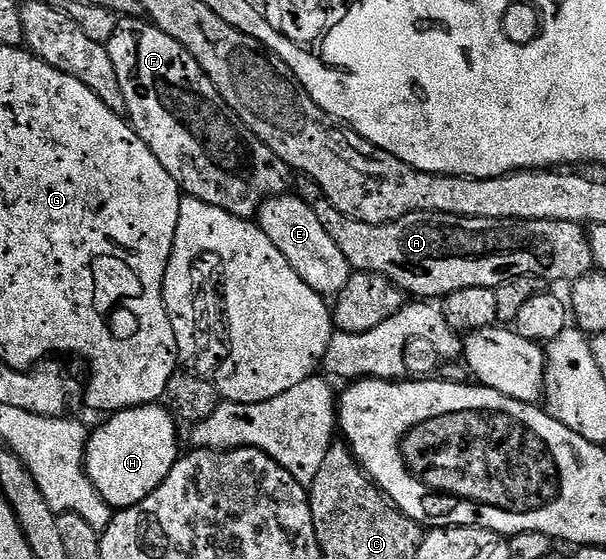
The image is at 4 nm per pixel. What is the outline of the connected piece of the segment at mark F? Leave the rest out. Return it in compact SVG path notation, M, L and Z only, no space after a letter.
M124 17L117 20L116 30L114 35L110 35L107 47L110 63L114 63L114 71L118 75L118 87L122 91L124 113L127 120L130 122L133 131L142 139L142 143L146 143L146 147L150 147L150 151L154 151L154 159L158 159L158 163L162 163L162 167L166 167L170 179L174 179L174 183L178 183L181 194L194 199L202 199L202 203L210 203L210 207L222 207L222 211L230 211L230 215L235 217L252 219L259 214L260 208L271 197L283 197L291 190L288 188L292 185L292 177L294 178L293 170L289 169L282 159L278 159L278 155L274 155L274 151L270 151L270 147L266 147L266 143L262 143L262 139L254 136L240 122L236 112L222 99L222 95L218 95L218 87L214 87L214 83L210 83L206 71L202 71L198 59L194 59L194 55L190 55L190 51L186 51L186 47L182 47L182 43L178 43L178 39L170 39L170 35L166 35L166 31L162 31L157 25L152 24L147 19Z

